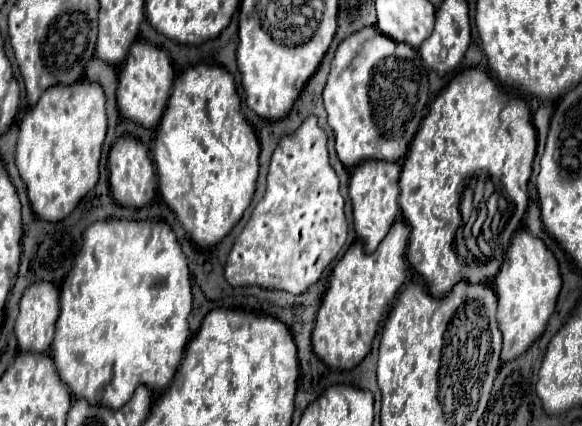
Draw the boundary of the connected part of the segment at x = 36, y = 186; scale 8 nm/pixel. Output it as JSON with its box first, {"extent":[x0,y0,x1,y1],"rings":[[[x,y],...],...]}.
{"extent":[16,80,106,222],"rings":[[[80,80],[68,88],[48,88],[20,122],[16,166],[26,182],[34,214],[46,222],[64,220],[96,186],[100,150],[106,136],[106,96],[102,86]]]}

